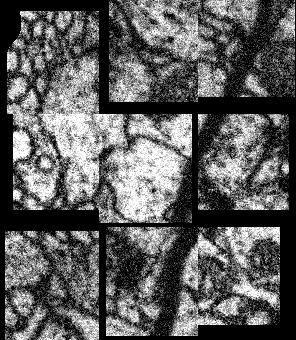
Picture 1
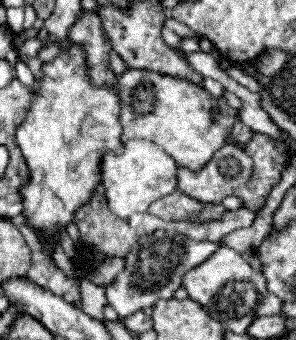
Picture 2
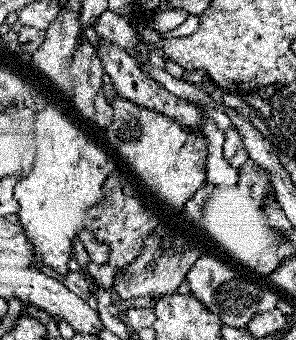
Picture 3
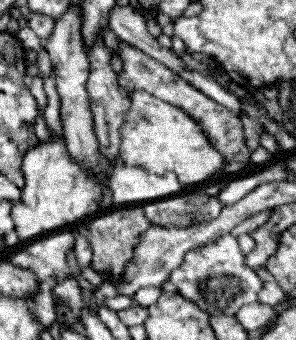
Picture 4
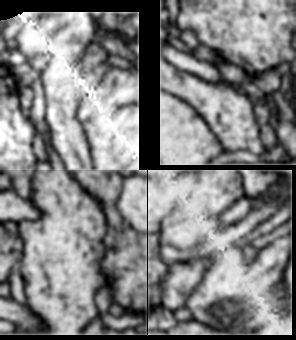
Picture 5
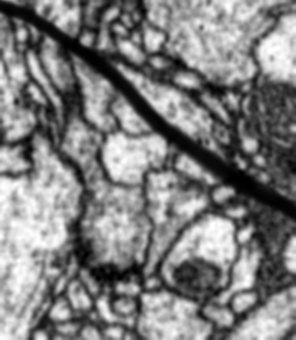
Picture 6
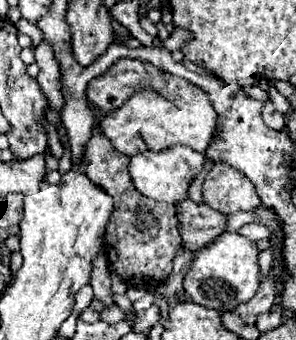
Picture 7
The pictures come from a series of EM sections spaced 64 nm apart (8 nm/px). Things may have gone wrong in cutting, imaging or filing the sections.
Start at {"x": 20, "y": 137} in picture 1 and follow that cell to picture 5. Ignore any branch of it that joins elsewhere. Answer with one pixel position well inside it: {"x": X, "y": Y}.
{"x": 5, "y": 206}

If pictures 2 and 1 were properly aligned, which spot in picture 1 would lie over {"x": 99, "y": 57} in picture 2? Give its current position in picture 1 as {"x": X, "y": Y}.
{"x": 120, "y": 49}

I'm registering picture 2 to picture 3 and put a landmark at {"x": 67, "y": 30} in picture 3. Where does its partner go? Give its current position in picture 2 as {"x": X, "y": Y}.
{"x": 73, "y": 5}

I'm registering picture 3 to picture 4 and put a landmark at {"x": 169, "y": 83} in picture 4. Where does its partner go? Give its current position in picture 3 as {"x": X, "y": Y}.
{"x": 155, "y": 99}

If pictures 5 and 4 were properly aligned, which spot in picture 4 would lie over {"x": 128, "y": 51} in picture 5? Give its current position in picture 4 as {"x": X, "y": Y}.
{"x": 147, "y": 42}

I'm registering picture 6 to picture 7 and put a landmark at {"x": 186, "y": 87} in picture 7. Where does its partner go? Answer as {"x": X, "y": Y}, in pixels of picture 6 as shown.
{"x": 158, "y": 91}

